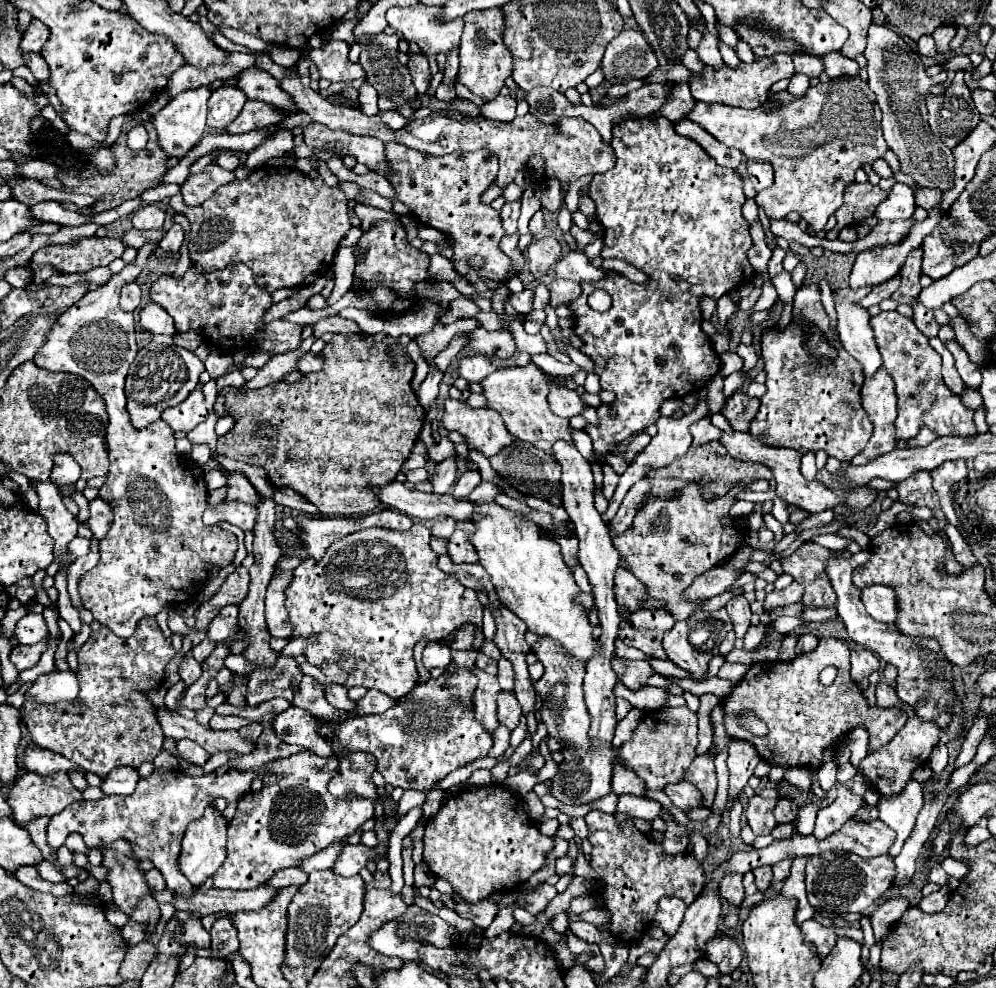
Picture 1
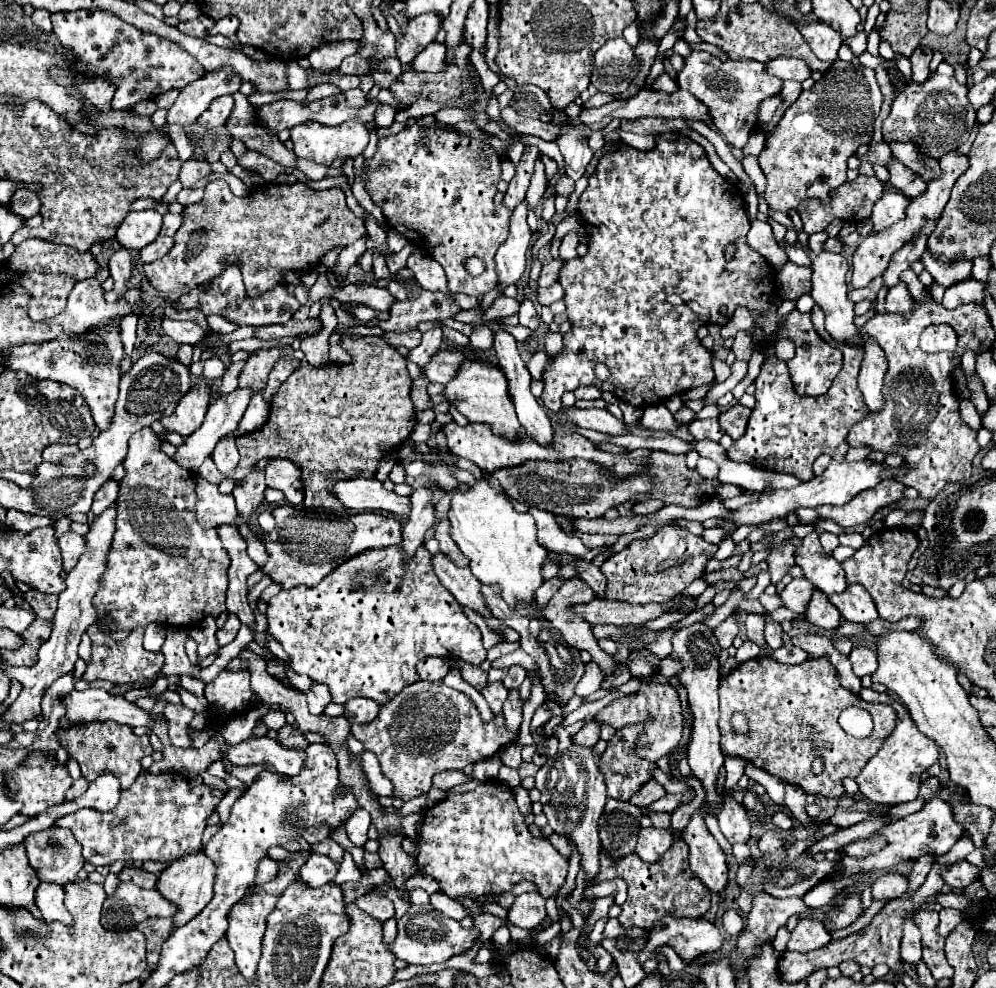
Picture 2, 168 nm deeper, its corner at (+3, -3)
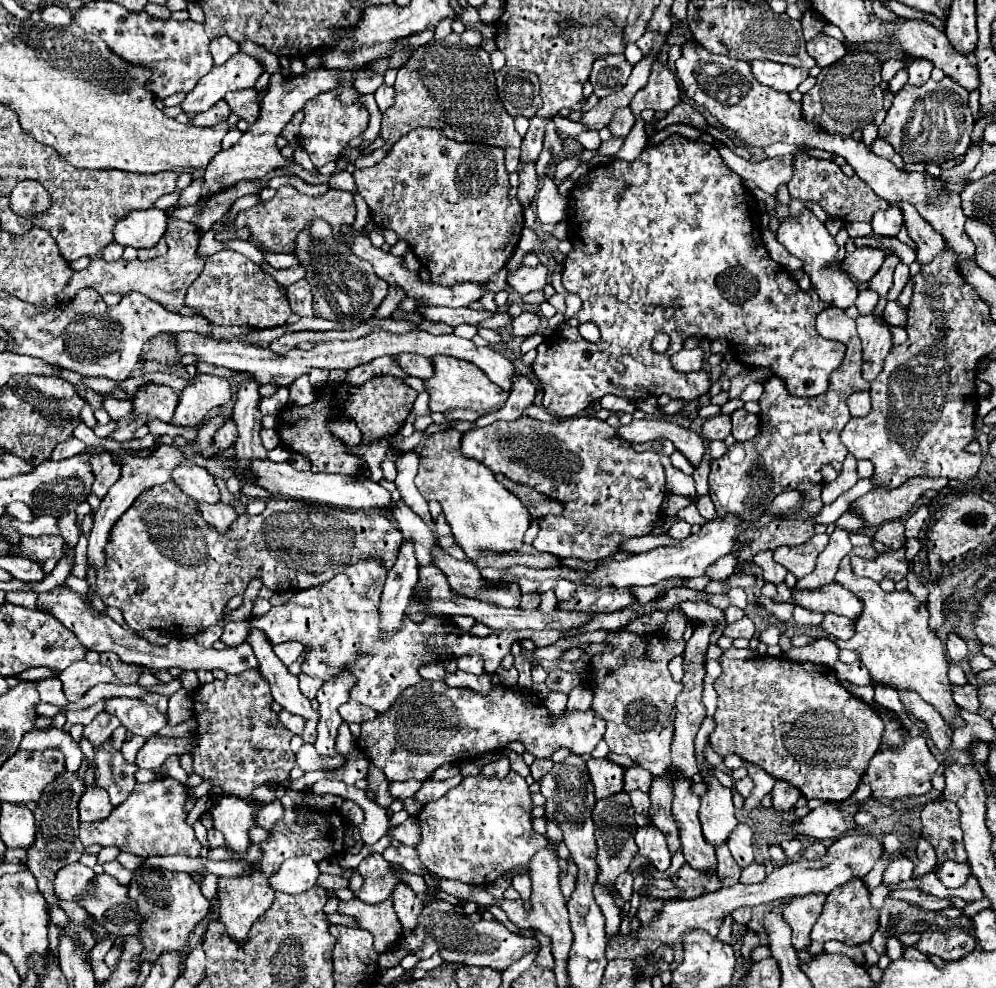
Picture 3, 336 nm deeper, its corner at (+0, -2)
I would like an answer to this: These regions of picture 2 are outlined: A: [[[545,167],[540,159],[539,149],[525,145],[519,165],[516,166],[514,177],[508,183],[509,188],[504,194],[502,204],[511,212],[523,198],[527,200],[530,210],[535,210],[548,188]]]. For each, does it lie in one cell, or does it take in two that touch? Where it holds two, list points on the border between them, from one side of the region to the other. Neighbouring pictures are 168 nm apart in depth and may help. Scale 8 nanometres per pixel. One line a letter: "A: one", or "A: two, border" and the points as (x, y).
A: two, border (539, 158), (534, 162), (533, 172), (529, 179), (525, 197)

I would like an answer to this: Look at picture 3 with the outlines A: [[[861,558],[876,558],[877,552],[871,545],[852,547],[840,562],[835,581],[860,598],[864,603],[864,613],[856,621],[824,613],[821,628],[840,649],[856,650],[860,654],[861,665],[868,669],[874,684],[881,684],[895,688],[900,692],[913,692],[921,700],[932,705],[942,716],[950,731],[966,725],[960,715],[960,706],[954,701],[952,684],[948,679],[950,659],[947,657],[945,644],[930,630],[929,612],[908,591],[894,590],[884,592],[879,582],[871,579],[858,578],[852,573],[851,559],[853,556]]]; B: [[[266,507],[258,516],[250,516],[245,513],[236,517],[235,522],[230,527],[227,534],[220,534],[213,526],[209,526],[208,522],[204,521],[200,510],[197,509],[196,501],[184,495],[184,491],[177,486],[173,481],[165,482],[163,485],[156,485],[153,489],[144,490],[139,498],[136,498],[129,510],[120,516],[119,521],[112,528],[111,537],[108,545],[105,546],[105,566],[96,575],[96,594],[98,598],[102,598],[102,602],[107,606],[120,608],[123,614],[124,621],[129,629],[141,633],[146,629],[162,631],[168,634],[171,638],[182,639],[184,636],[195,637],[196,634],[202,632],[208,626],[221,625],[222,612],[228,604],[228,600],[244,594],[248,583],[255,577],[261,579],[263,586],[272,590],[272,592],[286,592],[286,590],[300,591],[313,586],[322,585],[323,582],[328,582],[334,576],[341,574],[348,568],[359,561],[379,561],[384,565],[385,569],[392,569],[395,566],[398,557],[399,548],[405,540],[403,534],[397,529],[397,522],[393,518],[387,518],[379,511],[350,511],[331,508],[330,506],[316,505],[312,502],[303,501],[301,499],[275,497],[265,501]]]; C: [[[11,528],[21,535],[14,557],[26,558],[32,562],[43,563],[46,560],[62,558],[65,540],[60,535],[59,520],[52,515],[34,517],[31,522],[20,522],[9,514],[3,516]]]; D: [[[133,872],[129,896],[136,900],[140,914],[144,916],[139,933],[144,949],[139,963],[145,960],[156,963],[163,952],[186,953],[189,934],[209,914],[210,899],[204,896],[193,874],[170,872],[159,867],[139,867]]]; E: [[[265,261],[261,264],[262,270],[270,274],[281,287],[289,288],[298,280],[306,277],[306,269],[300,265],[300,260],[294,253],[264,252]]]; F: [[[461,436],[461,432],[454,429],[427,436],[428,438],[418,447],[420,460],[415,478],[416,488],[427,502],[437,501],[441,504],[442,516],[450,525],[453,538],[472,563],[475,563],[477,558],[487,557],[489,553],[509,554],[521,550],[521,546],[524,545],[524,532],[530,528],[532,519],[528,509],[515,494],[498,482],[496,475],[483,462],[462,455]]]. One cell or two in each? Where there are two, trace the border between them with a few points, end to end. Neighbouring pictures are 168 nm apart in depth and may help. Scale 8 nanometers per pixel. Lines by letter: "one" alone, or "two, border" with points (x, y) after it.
A: two, border (854, 621), (854, 632), (847, 640), (839, 639), (829, 634), (827, 636)
B: one
C: two, border (59, 535), (40, 535), (21, 536)
D: one
E: two, border (265, 261), (277, 269), (299, 264)
F: one

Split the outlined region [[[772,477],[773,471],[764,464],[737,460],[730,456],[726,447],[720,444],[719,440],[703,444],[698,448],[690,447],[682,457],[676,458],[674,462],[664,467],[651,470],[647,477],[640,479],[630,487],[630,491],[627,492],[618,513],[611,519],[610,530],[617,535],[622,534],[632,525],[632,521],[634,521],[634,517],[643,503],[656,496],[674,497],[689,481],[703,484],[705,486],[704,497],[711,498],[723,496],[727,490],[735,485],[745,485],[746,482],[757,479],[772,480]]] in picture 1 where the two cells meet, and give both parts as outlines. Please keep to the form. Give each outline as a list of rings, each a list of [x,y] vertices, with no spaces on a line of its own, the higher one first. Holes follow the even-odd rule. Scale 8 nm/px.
[[[715,440],[698,448],[690,447],[682,457],[676,458],[674,462],[664,467],[651,470],[647,477],[652,481],[652,485],[644,503],[656,496],[674,497],[689,481],[696,481],[705,486],[704,497],[723,496],[727,490],[735,485],[745,485],[746,482],[757,479],[772,480],[773,471],[764,464],[760,464],[760,462],[749,462],[733,458],[726,450],[726,447],[720,444],[719,440]]]
[[[645,477],[630,487],[630,491],[627,492],[618,513],[611,519],[610,530],[612,532],[620,535],[632,525],[638,509],[641,508],[645,497],[648,497],[651,491],[651,485],[652,481]]]

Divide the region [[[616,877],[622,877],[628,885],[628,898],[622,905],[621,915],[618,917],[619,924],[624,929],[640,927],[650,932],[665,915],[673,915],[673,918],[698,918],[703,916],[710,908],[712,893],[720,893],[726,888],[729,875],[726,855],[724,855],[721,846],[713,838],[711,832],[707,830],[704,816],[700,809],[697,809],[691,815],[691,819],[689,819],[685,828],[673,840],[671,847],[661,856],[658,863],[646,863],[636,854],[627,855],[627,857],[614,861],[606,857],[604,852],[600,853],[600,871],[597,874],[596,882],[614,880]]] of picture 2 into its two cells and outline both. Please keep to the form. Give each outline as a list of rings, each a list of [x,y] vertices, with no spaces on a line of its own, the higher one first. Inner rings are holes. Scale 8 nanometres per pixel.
[[[700,809],[691,815],[678,837],[688,846],[688,867],[712,893],[720,893],[728,885],[728,862],[719,843],[707,830]]]
[[[678,836],[658,863],[646,863],[636,854],[614,861],[606,857],[604,852],[600,853],[600,871],[596,882],[622,877],[628,885],[628,898],[618,917],[622,928],[640,927],[650,932],[665,915],[673,915],[673,918],[698,918],[707,913],[712,892],[690,871],[687,858],[688,846]]]

